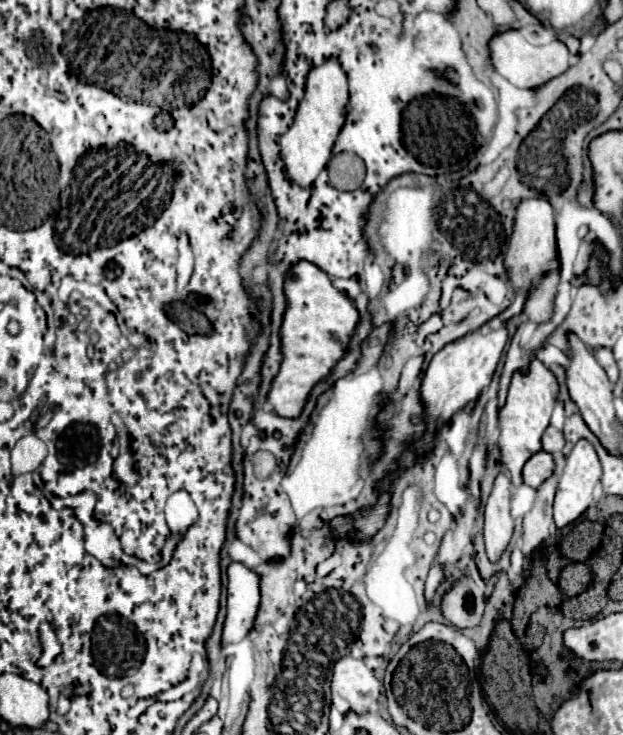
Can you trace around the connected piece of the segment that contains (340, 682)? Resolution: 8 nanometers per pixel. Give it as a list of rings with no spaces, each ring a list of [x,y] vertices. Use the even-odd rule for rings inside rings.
[[[352,656],[342,658],[334,664],[332,676],[332,706],[340,710],[340,714],[354,712],[358,716],[372,710],[372,706],[380,698],[380,682],[366,668],[364,660],[356,660]]]

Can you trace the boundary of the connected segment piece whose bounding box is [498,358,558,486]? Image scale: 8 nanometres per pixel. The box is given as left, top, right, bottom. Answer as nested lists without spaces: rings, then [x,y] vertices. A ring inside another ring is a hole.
[[[538,358],[530,362],[528,376],[514,374],[510,390],[508,390],[506,406],[498,412],[498,426],[500,426],[498,442],[502,450],[502,460],[516,486],[522,484],[524,464],[530,460],[532,454],[542,450],[542,434],[550,424],[550,416],[552,416],[556,400],[558,400],[558,380]]]

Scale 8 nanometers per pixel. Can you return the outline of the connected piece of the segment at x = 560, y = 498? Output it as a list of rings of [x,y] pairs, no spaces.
[[[580,440],[568,460],[566,460],[566,466],[564,466],[564,472],[562,472],[562,478],[558,482],[558,490],[556,490],[556,500],[554,500],[554,522],[556,522],[556,528],[564,528],[568,524],[572,524],[576,518],[582,516],[582,512],[592,504],[592,492],[594,492],[594,486],[598,484],[602,476],[602,466],[600,466],[600,460],[592,448],[590,442],[586,440]]]

